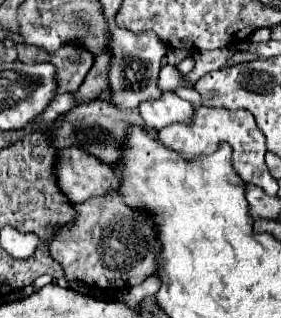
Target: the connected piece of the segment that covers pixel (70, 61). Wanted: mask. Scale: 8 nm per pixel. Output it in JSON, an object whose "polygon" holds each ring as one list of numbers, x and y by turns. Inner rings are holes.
{"polygon":[[64,43,56,53,48,53,40,47,36,49,38,55,34,63,52,63,56,67,54,79,58,83,58,95,76,91,94,63,94,55,88,49,82,49,78,43]]}

